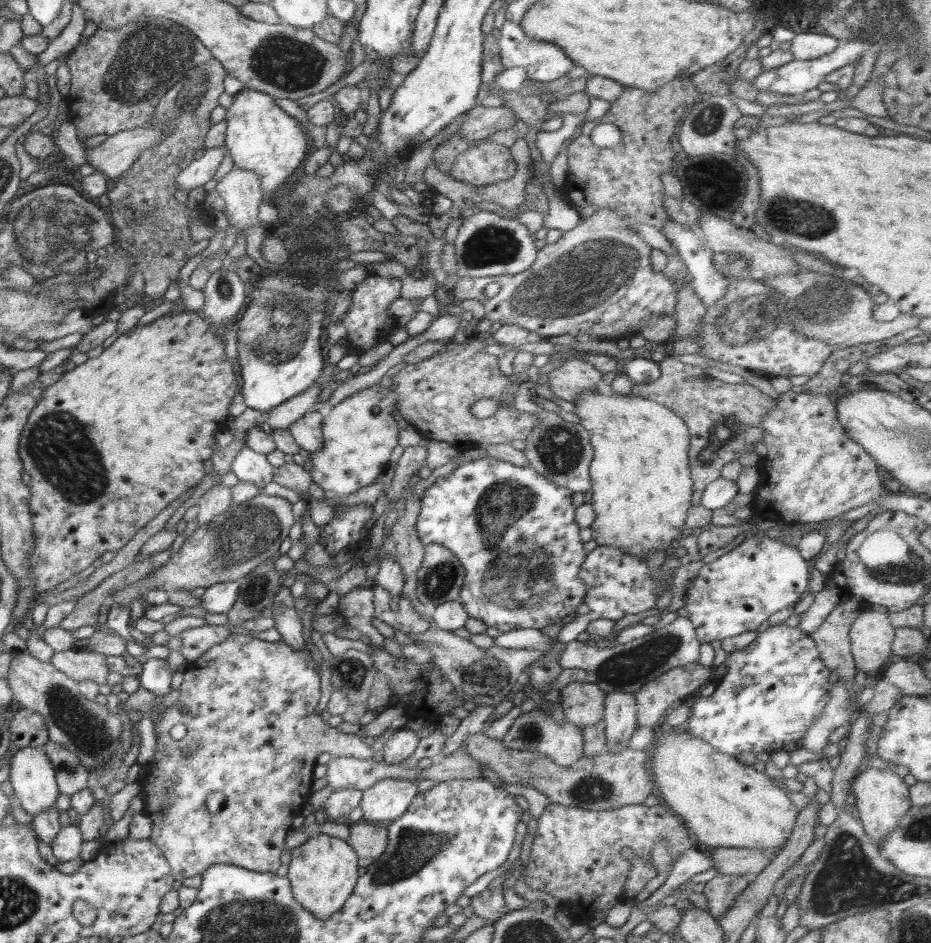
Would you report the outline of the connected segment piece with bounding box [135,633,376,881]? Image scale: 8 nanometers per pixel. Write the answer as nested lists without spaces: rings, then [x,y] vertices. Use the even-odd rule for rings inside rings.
[[[234,633],[226,637],[224,642],[209,648],[200,658],[187,662],[187,668],[183,672],[184,679],[179,686],[180,697],[175,705],[166,707],[159,720],[154,723],[157,745],[155,754],[148,764],[141,766],[144,770],[142,778],[135,783],[140,786],[140,796],[144,799],[143,814],[152,822],[151,842],[160,849],[173,870],[175,880],[182,881],[184,878],[192,878],[196,874],[201,874],[206,867],[213,864],[227,864],[239,866],[246,870],[253,870],[261,873],[276,873],[281,865],[280,854],[284,849],[287,831],[290,830],[292,822],[296,816],[302,814],[305,805],[313,794],[312,786],[314,781],[313,771],[317,765],[317,759],[324,752],[328,752],[336,758],[356,758],[360,760],[373,760],[376,752],[372,751],[371,745],[365,743],[359,734],[341,733],[337,727],[329,727],[328,723],[316,713],[316,706],[320,702],[320,675],[316,672],[316,663],[310,657],[310,651],[297,651],[282,640],[272,643],[261,640],[253,635],[242,636]],[[175,724],[186,726],[186,737],[181,740],[172,739],[170,729]],[[212,792],[222,792],[224,794],[224,804],[222,810],[216,814],[209,814],[204,808],[206,796]]]

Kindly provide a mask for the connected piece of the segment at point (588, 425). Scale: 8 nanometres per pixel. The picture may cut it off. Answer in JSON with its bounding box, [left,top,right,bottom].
[574,388,693,562]

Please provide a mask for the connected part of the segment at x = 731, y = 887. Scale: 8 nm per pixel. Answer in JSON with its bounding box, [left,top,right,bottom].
[705,875,750,916]

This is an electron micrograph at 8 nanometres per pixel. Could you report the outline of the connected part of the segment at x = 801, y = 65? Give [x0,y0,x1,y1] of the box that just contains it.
[753,40,873,97]

